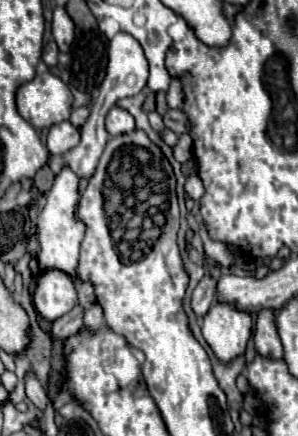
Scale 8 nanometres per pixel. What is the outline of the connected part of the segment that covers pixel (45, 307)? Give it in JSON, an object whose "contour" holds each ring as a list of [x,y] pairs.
{"contour":[[[56,268],[38,274],[32,302],[44,320],[54,322],[56,318],[64,316],[74,308],[76,300],[78,296],[70,274]]]}

